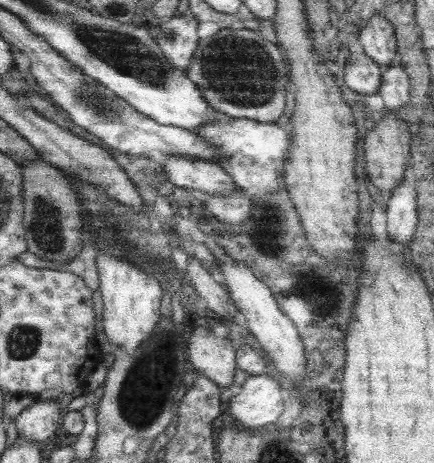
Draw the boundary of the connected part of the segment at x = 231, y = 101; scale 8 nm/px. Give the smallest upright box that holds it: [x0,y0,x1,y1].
[185,30,289,123]

